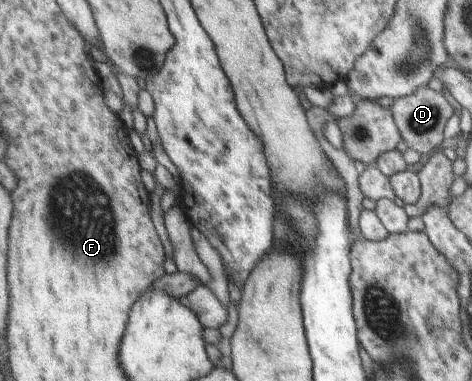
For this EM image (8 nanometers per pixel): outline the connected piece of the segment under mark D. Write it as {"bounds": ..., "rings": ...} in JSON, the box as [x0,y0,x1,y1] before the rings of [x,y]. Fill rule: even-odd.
{"bounds":[389,87,451,154],"rings":[[[417,87],[416,91],[409,96],[393,100],[389,110],[392,112],[395,123],[399,126],[407,148],[411,148],[419,154],[427,154],[441,144],[445,122],[451,116],[451,106],[447,104],[447,100],[439,92],[428,87]]]}

